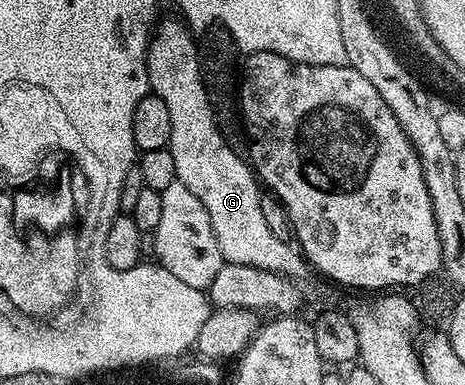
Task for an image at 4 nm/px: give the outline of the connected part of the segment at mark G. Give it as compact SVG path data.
M178 17L160 21L147 45L147 75L150 93L165 100L169 120L173 120L171 145L173 164L177 167L176 179L205 204L217 244L223 253L224 263L249 264L269 272L300 280L309 271L309 263L290 241L273 236L273 228L261 213L261 183L256 178L227 178L227 170L217 170L209 154L209 96L199 69L200 47L191 37L192 31Z

